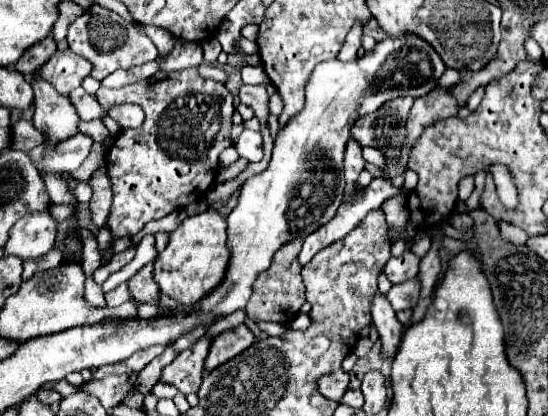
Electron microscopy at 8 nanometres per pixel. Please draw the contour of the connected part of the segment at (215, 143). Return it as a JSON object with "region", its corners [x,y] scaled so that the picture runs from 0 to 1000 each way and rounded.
{"region":[[[339,163],[328,173],[285,173],[270,192],[255,192],[215,216],[182,212],[175,221],[175,236],[193,264],[219,250],[241,248],[252,250],[266,274],[266,288],[255,308],[219,317],[208,332],[208,346],[193,380],[193,404],[208,462],[197,534],[208,567],[252,563],[274,529],[292,529],[310,510],[365,481],[372,462],[391,442],[398,375],[409,356],[423,351],[420,313],[427,274],[427,231],[416,221],[409,202],[369,188],[361,178],[361,163]]]}

